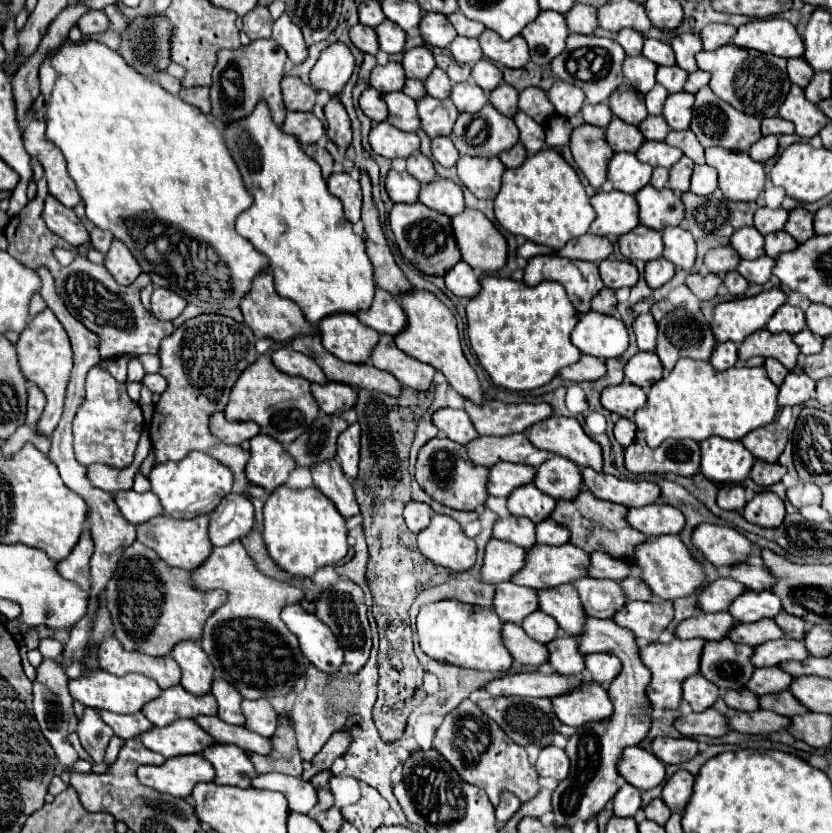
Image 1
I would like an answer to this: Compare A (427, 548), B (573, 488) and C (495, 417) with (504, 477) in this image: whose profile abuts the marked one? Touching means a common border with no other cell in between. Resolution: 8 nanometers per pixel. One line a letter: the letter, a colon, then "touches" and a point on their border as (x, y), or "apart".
A: apart
B: touches (535, 475)
C: apart

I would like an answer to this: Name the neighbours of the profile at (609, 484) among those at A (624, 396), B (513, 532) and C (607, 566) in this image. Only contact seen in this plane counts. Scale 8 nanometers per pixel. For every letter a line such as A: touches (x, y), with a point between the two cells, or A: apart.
A: apart
B: apart
C: apart

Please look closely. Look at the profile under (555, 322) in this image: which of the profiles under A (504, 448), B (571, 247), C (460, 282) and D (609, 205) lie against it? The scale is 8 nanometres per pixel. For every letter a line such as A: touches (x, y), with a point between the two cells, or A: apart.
A: apart
B: apart
C: touches (479, 289)
D: apart

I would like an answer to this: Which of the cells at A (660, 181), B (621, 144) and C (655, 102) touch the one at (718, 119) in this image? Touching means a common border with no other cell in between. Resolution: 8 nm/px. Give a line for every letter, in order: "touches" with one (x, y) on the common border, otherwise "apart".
A: apart
B: apart
C: apart

